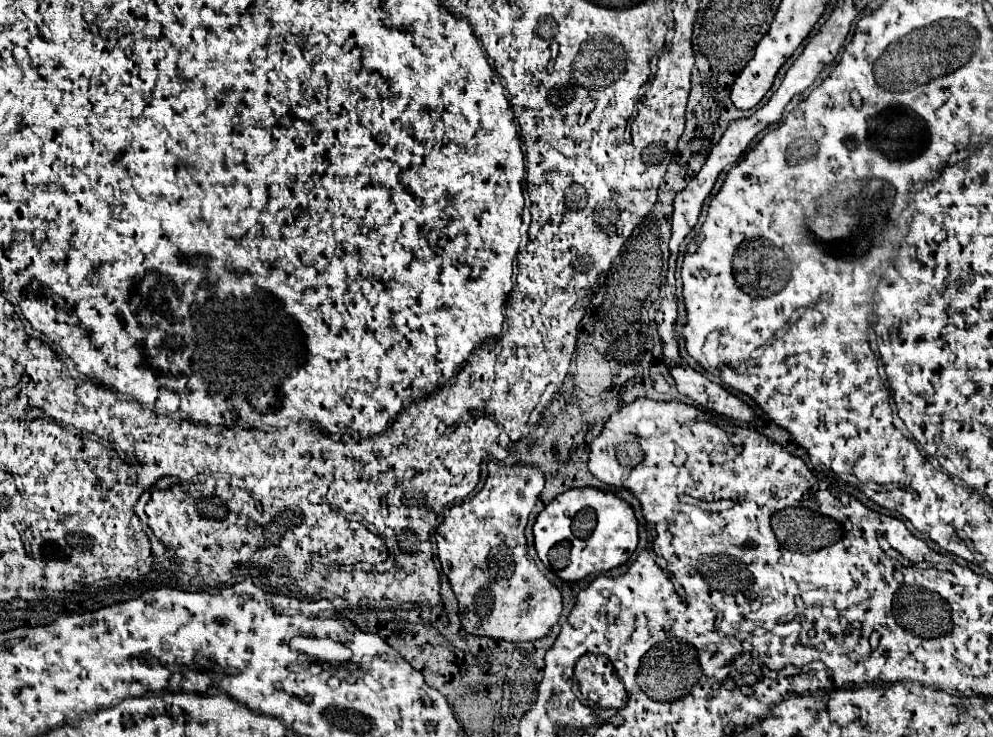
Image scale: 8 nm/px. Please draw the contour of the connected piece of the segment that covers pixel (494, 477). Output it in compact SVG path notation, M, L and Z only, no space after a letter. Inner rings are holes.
M489 463L489 475L485 479L483 489L475 497L465 499L459 507L451 507L449 511L443 513L443 523L437 527L435 535L437 557L457 597L461 627L465 633L509 643L537 641L545 637L557 623L561 615L561 593L557 587L553 587L553 583L537 569L535 561L529 557L527 541L523 535L527 517L533 511L543 485L545 477L539 469L523 465L499 467L495 463Z

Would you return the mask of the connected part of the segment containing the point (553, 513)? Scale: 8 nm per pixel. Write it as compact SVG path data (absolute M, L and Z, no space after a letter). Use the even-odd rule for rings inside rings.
M593 487L585 489L569 489L555 497L537 517L533 525L533 539L539 559L549 565L547 553L553 545L561 541L571 543L571 561L565 569L555 571L567 583L581 581L585 575L591 573L605 573L615 569L631 557L637 547L637 519L633 509L613 493L605 493ZM585 517L591 517L589 521Z

